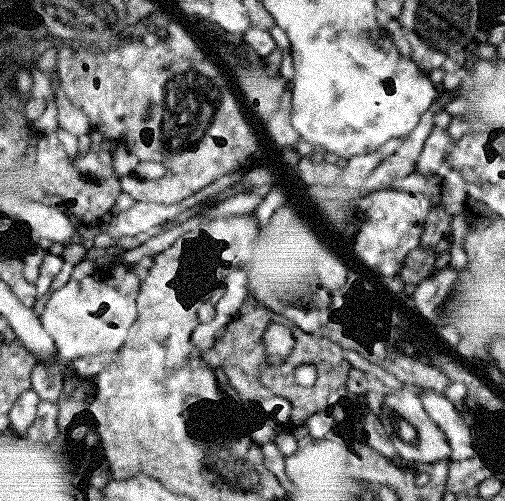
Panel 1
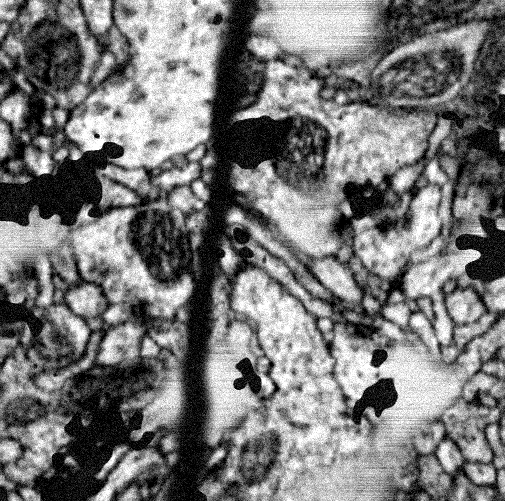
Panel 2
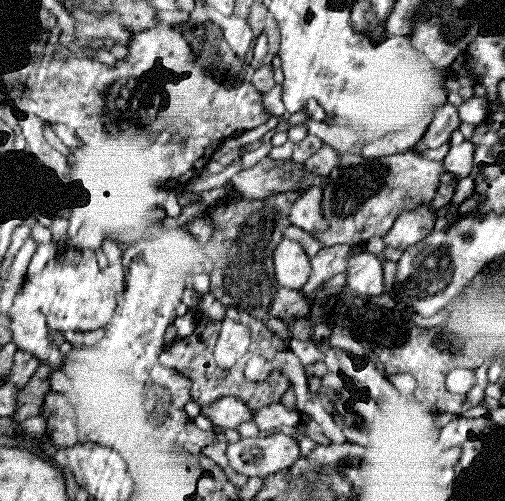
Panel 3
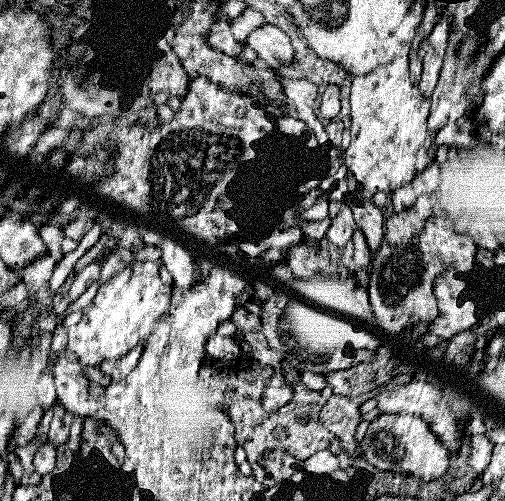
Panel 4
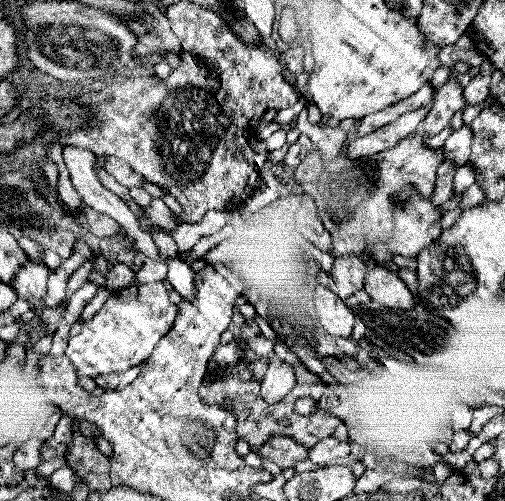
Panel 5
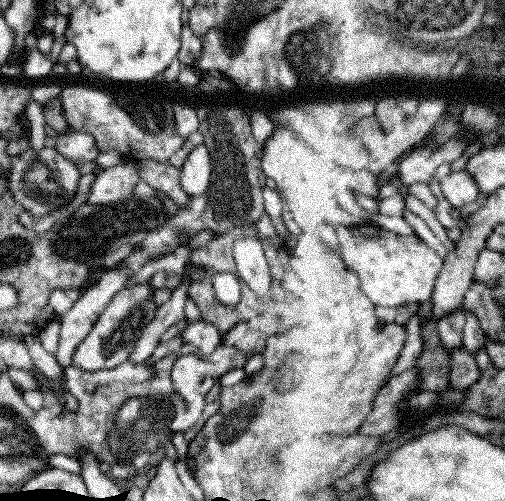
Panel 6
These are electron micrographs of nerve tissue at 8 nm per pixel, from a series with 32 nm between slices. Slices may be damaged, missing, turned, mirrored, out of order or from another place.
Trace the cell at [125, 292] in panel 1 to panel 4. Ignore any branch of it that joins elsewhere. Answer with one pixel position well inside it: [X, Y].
[118, 320]

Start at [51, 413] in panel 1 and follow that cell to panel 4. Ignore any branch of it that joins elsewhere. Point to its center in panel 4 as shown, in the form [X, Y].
[45, 461]

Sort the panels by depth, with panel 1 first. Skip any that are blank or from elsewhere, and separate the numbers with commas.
1, 2, 6, 3, 5, 4

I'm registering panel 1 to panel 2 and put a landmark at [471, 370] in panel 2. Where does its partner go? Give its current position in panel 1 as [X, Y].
[4, 312]

